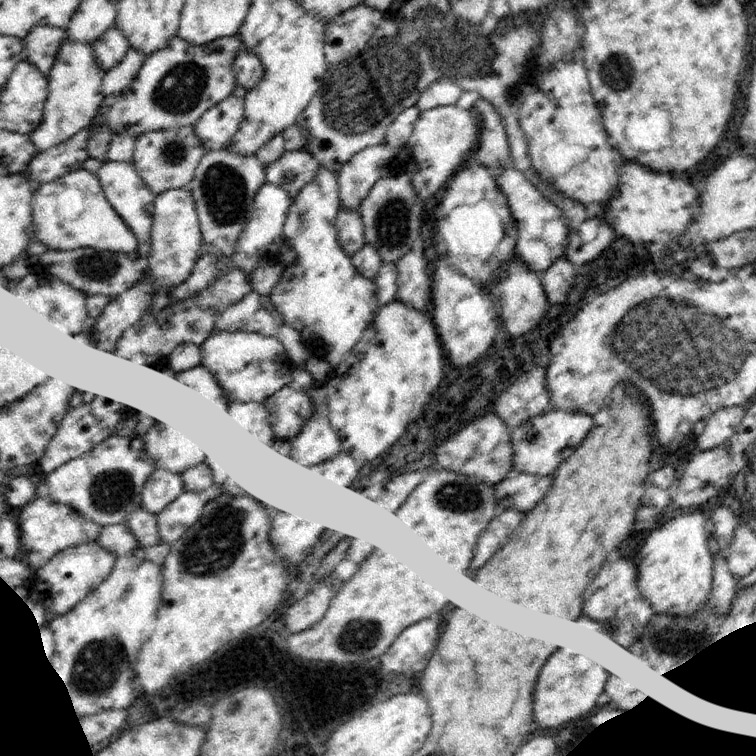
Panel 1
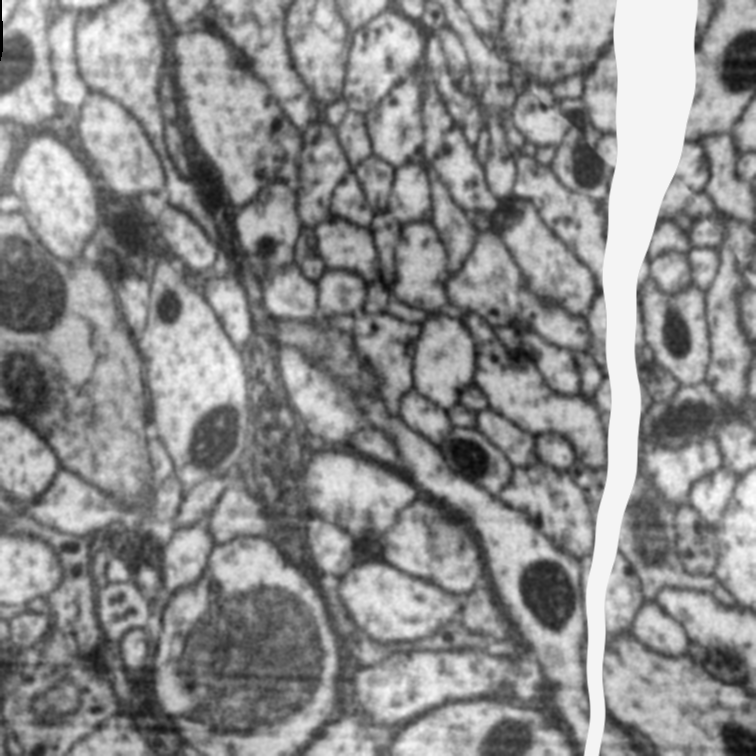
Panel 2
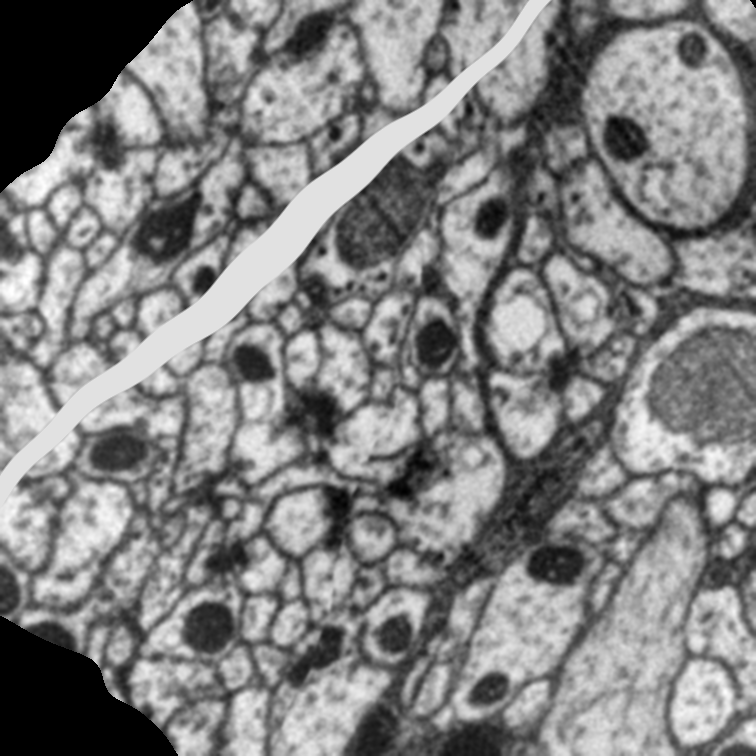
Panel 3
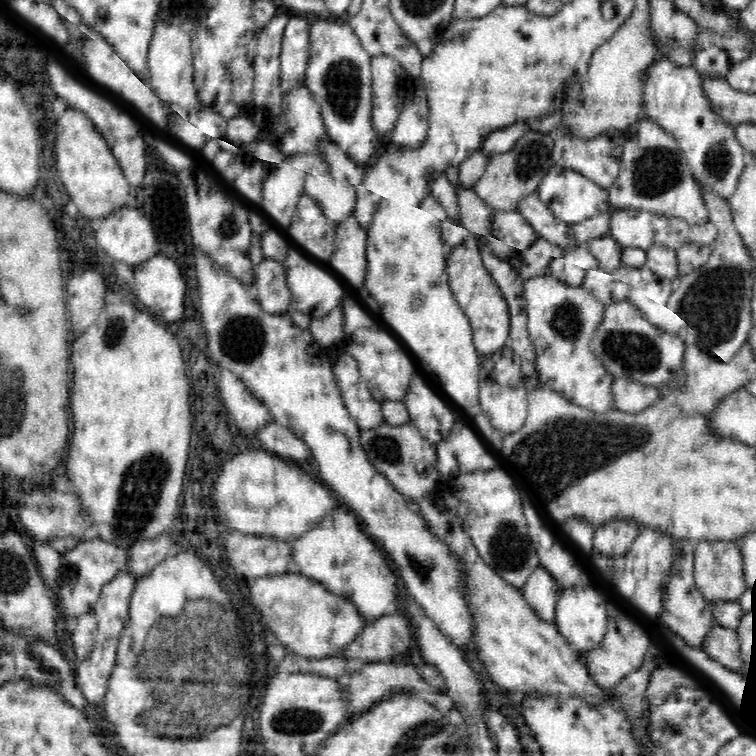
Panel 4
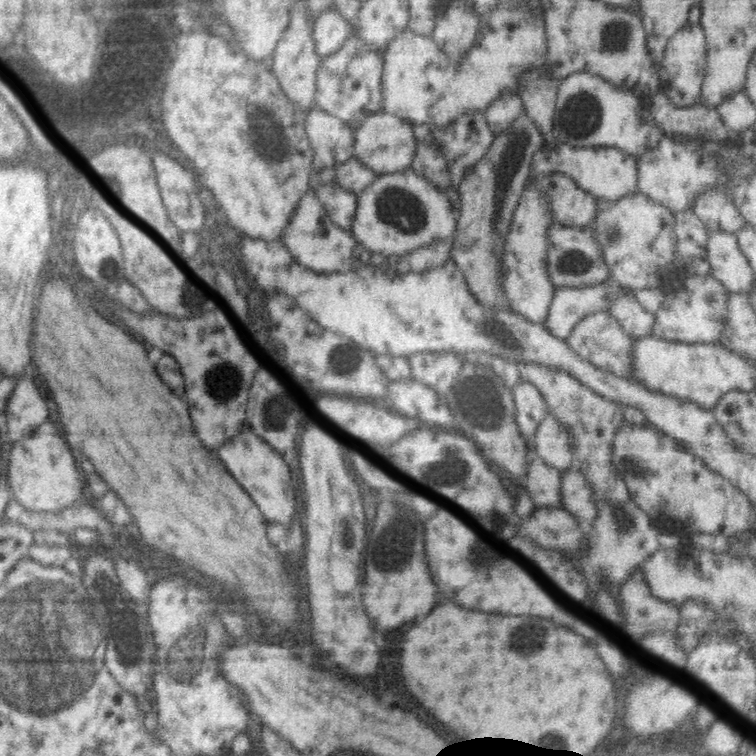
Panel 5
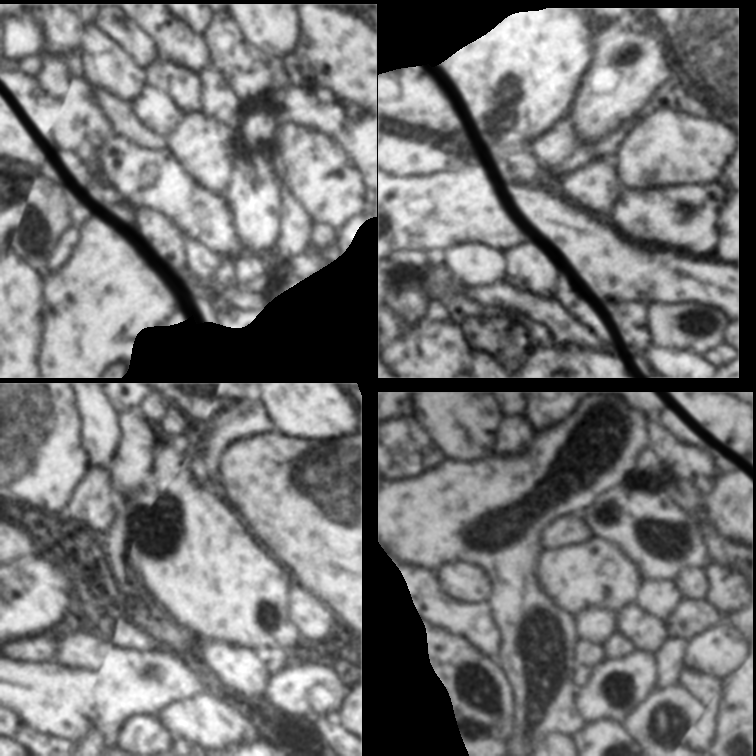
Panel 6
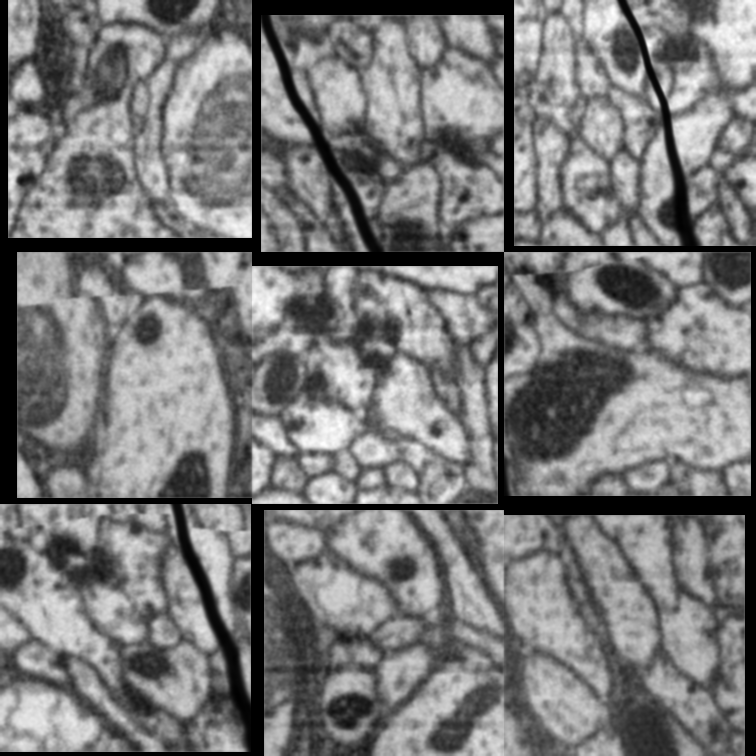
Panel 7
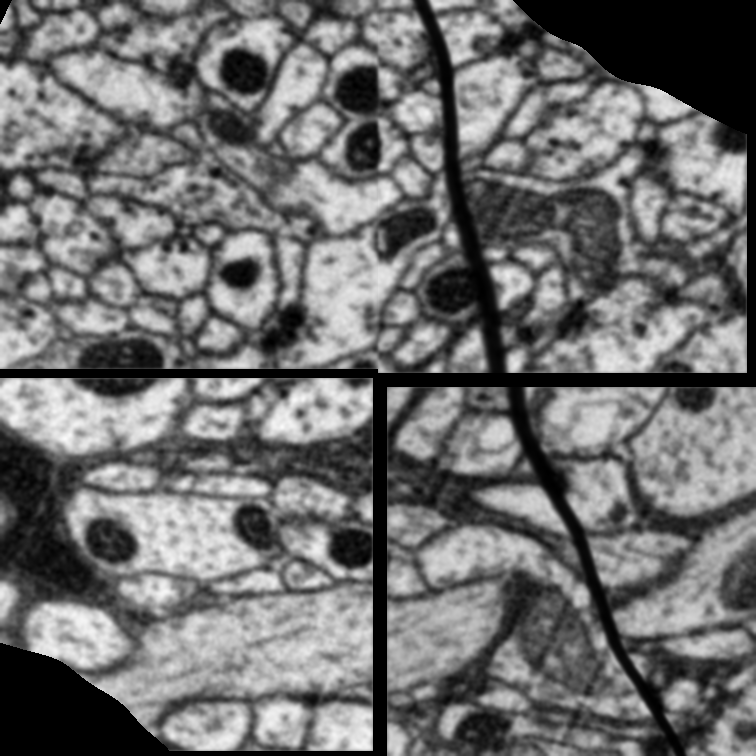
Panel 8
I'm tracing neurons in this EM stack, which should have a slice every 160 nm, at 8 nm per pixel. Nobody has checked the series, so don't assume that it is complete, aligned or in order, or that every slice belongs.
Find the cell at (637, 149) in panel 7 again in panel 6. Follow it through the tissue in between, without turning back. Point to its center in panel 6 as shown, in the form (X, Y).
(121, 115)

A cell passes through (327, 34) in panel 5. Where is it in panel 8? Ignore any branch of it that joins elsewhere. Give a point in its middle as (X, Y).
(67, 285)

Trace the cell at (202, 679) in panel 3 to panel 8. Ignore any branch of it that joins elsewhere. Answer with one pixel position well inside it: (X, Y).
(14, 223)

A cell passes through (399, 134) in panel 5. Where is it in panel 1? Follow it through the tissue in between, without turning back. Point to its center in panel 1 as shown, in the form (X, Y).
(176, 439)

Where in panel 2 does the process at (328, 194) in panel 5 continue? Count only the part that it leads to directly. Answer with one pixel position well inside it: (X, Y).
(341, 293)

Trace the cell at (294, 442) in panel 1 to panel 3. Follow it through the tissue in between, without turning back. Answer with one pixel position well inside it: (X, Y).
(403, 566)

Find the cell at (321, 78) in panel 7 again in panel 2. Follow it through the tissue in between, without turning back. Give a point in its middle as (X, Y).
(656, 629)

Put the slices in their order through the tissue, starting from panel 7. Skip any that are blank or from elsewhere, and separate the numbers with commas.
7, 4, 6, 2, 3, 1, 8, 5

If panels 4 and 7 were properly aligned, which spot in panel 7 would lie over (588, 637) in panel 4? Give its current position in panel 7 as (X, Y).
(354, 116)

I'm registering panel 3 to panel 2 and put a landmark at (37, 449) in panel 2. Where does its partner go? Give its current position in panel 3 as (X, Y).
(702, 681)

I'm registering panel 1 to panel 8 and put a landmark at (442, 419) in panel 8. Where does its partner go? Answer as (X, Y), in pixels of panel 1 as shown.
(451, 300)

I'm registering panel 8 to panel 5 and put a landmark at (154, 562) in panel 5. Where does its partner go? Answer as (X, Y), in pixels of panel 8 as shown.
(483, 672)

